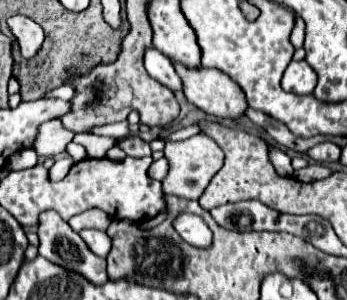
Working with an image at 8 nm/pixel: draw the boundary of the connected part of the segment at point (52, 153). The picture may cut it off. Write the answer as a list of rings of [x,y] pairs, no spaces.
[[[52,119],[38,129],[34,149],[40,157],[56,157],[66,151],[66,145],[72,141],[72,137],[74,133],[66,129],[60,119]]]

